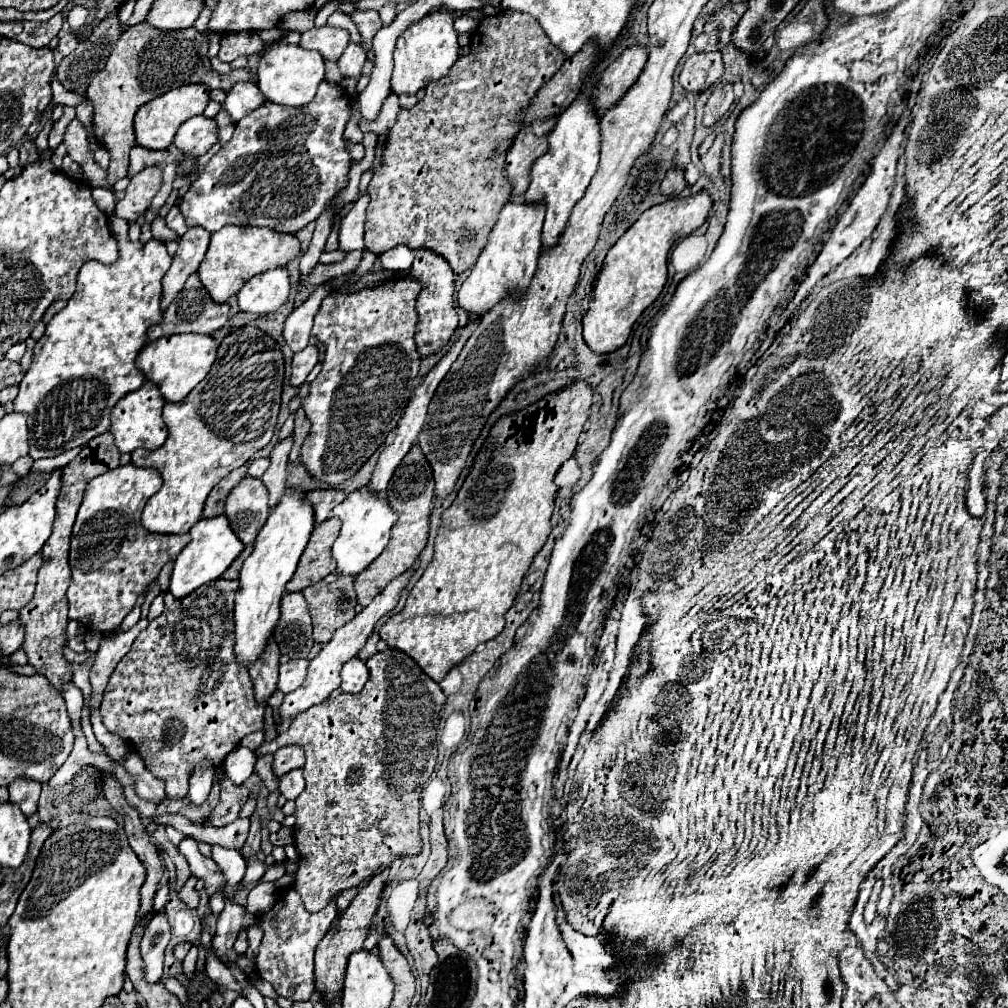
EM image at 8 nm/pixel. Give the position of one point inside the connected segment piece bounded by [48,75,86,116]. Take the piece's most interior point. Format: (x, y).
(61, 96)

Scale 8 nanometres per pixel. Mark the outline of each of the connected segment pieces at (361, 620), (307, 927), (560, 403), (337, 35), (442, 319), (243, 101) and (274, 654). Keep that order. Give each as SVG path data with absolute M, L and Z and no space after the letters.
M415 564L411 570L403 572L399 578L393 578L393 580L389 582L389 586L387 586L381 594L377 594L375 600L373 600L367 608L363 608L351 622L347 622L345 626L341 626L341 628L333 634L331 642L327 642L327 644L321 648L321 652L309 662L309 674L307 674L305 682L303 682L297 690L293 690L291 694L285 696L285 702L281 704L281 710L279 710L283 722L289 720L289 718L295 718L297 712L303 712L303 710L307 710L307 708L319 704L321 700L329 698L329 694L339 688L339 684L341 684L341 676L339 676L339 674L341 674L343 664L345 664L347 660L351 660L353 656L357 656L357 652L365 646L365 642L367 642L367 638L371 636L371 632L375 630L375 624L379 622L379 618L385 616L387 612L391 612L391 610L397 606L399 596L401 596L401 592L403 592L403 588L409 584L411 574L417 570L417 566L419 566L419 564Z
M287 890L277 904L259 918L259 926L263 928L265 936L259 946L259 954L255 958L255 968L259 978L269 982L279 996L285 996L293 1002L299 1000L311 1000L315 992L313 982L313 956L323 940L323 936L329 932L333 920L337 918L335 900L329 902L329 906L317 914L309 914L297 894L297 890Z
M575 382L521 412L501 418L475 456L473 470L463 482L453 506L443 512L433 562L409 592L405 608L379 630L387 646L411 656L431 680L441 682L445 674L473 654L479 644L493 640L505 628L505 612L513 606L523 576L551 534L549 520L557 496L553 478L577 448L579 434L589 418L591 396L593 392L585 382Z
M335 26L311 28L301 34L301 46L317 50L325 60L337 60L349 44L349 32Z
M419 250L415 256L415 262L411 266L411 276L417 278L423 284L423 290L417 298L417 312L419 312L419 324L417 324L417 352L421 356L431 356L439 352L455 334L457 330L457 312L455 312L455 272L451 266L431 250Z
M247 80L247 82L237 82L227 92L227 100L223 102L223 108L229 112L233 122L237 122L243 116L247 116L249 112L257 110L257 106L261 106L263 100L265 98L263 98L261 90L257 88L257 84L253 80Z
M269 640L269 646L265 648L265 654L249 668L253 686L255 686L255 700L259 704L267 704L271 694L277 690L277 676L279 676L279 646L275 640Z

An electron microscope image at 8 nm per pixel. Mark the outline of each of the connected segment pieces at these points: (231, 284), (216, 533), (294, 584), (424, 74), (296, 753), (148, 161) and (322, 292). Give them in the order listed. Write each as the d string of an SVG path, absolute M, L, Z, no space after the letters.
M223 226L211 234L209 250L201 262L197 274L207 288L213 302L223 304L243 288L247 280L255 274L261 274L271 268L287 266L299 254L299 240L291 234L281 234L269 228L241 228L241 226Z
M217 516L217 518L201 518L193 528L191 528L191 542L183 548L183 552L177 556L175 560L175 568L173 574L169 578L169 592L175 598L185 598L189 596L193 590L197 590L199 586L213 582L217 578L221 578L221 574L233 564L233 560L243 552L243 542L235 536L235 532L231 530L229 522L225 516Z
M329 518L323 524L317 524L311 540L299 560L295 576L287 584L287 592L299 592L305 590L319 580L323 580L327 574L335 572L335 560L331 556L331 546L335 538L339 536L341 520Z
M431 12L419 22L409 24L409 28L397 38L395 68L391 78L395 94L417 94L417 90L425 88L429 82L443 78L449 72L449 68L457 62L459 44L453 20L455 18L449 12Z
M285 746L275 752L275 762L273 762L273 772L277 778L285 776L291 770L303 768L305 766L305 752L299 746Z
M133 146L131 150L131 164L127 170L127 176L135 176L139 174L143 168L147 166L155 166L161 164L167 158L167 150L147 150L143 146Z
M323 284L319 286L313 296L299 308L295 308L287 320L285 320L285 342L293 352L301 352L303 348L309 346L309 338L311 338L311 326L313 326L313 318L321 306L321 300L329 294L329 286Z

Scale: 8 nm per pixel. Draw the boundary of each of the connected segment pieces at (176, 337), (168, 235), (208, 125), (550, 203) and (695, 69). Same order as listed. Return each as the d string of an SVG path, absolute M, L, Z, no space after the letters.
M173 334L147 342L137 356L137 368L147 380L155 382L167 402L181 402L185 396L209 374L217 358L217 342L211 336L201 334Z
M157 216L151 222L151 232L153 232L153 238L161 240L161 242L165 242L165 240L179 240L179 236L173 234L173 230L167 228L167 224L165 224L165 220L161 216Z
M193 116L189 122L183 122L175 134L175 146L191 158L205 154L217 142L219 128L213 118Z
M583 88L581 94L577 96L577 102L573 102L573 106L569 106L559 116L557 128L553 128L553 134L549 134L549 150L533 164L531 184L525 192L525 202L545 204L545 224L543 224L545 248L557 246L561 234L567 228L573 206L583 198L593 174L597 172L601 128L599 128L599 118L593 114L593 106L585 90L587 88Z
M699 52L685 60L679 74L679 84L689 92L703 92L713 86L723 74L721 52Z

